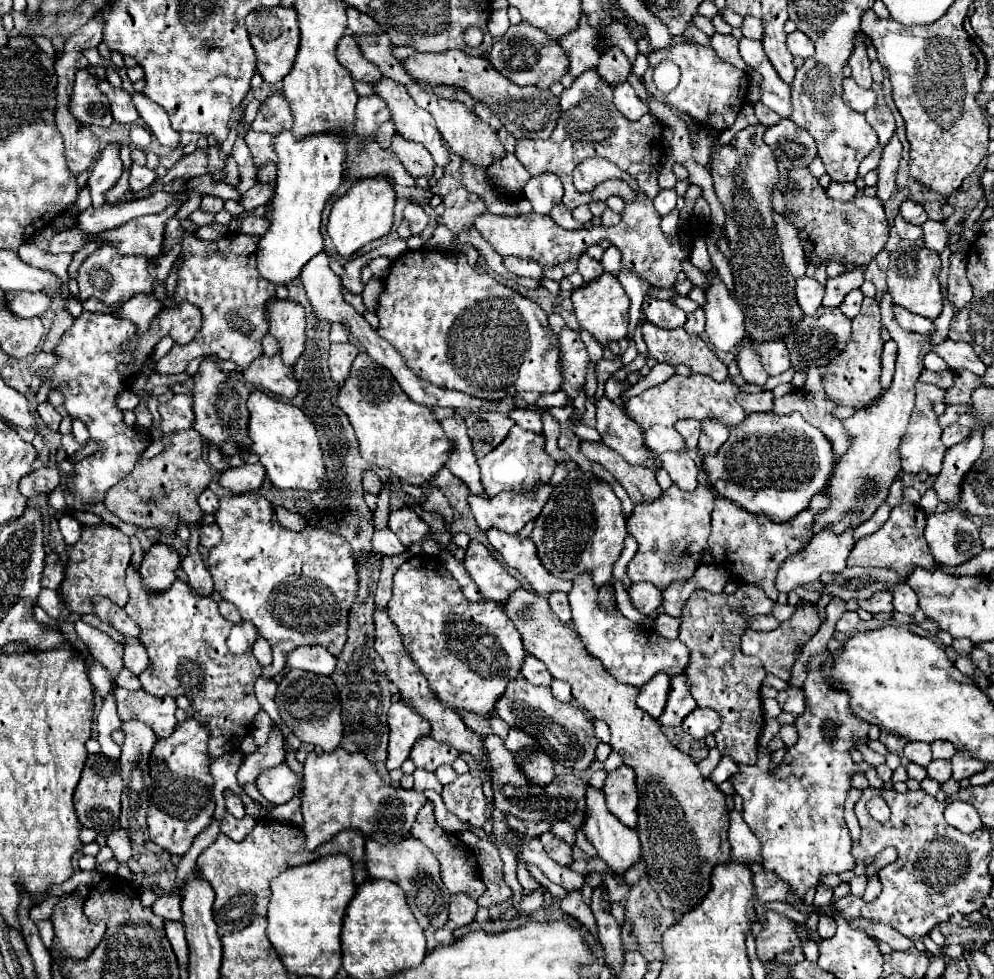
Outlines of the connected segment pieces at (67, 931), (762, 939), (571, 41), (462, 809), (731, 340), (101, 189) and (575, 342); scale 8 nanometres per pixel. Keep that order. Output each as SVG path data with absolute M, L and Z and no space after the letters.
M63 894L57 900L51 914L51 922L55 928L55 946L51 950L53 956L61 954L71 958L87 958L101 942L105 924L101 924L101 920L85 920L83 902L85 898L77 898L75 894Z
M767 912L765 918L767 918L767 924L757 936L757 956L761 962L767 962L775 954L791 950L795 944L799 944L793 920L777 912Z
M583 16L579 22L579 28L571 32L569 36L563 36L559 40L561 48L565 50L569 58L569 74L579 76L589 68L597 66L599 60L599 42L601 34L587 24L587 18Z
M471 772L457 776L455 782L443 788L443 802L449 812L467 822L473 828L481 828L485 822L485 794L483 780Z
M707 276L707 280L711 282L711 286L705 292L707 304L703 306L703 312L707 316L705 332L709 336L709 342L717 350L729 352L743 338L743 312L719 278Z
M111 142L107 144L95 166L93 166L93 172L91 172L91 178L87 182L89 186L89 192L91 192L91 198L93 198L93 206L103 206L105 204L105 192L109 188L115 186L115 182L119 180L119 176L123 174L123 164L121 164L121 158L119 158L119 144L117 142Z
M563 328L559 332L559 362L563 368L561 388L569 398L575 398L579 388L585 384L589 356L579 332Z

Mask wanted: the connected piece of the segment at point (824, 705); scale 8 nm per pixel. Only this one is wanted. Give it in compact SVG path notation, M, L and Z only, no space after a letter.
M819 654L805 664L807 680L803 690L807 698L807 708L795 720L799 740L795 746L787 748L781 766L775 772L769 772L761 770L759 766L739 764L741 772L737 772L731 778L737 794L743 798L743 820L749 824L751 832L761 842L763 870L773 870L779 878L787 880L797 898L803 898L811 886L817 886L821 876L841 874L845 870L855 868L855 860L851 854L851 838L847 824L843 820L843 804L851 788L851 776L857 772L857 766L849 756L849 750L855 748L855 742L867 740L869 724L865 724L865 720L851 712L847 692L835 692L825 680L821 680L823 662L825 654Z

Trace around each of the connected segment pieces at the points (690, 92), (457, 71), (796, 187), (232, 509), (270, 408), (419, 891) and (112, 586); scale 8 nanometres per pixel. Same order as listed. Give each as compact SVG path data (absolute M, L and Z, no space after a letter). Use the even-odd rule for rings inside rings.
M675 44L675 46L651 52L649 54L649 68L647 68L645 76L643 76L643 82L645 82L647 92L653 98L657 98L659 102L671 104L675 110L689 114L699 126L715 128L719 132L723 132L723 130L733 126L733 122L735 122L743 102L745 102L747 88L749 88L749 80L747 80L745 72L741 72L735 66L723 62L715 54L713 48L695 46L695 44ZM659 56L673 60L681 68L681 82L669 94L659 94L659 90L655 88L655 84L651 80L651 74L653 74L653 68L657 66L657 62L659 62Z
M447 50L447 52L439 52L439 54L415 52L413 56L401 60L401 66L419 84L457 86L457 88L463 88L465 92L469 92L469 96L473 96L475 102L489 104L489 110L501 120L501 124L507 128L507 132L511 136L515 136L517 140L521 140L521 138L545 140L551 136L551 132L557 126L557 118L559 118L561 110L559 110L559 98L553 96L551 90L543 90L543 88L535 88L535 86L527 86L527 88L517 86L511 80L505 80L505 76L501 76L489 64L487 58L467 56L461 50Z
M809 168L789 170L785 192L789 192L789 196L785 194L785 218L795 226L809 264L821 266L829 258L841 256L849 264L867 266L883 250L889 238L889 222L883 202L877 196L855 196L849 202L833 200L827 196L825 188L819 186Z
M253 492L239 496L223 496L221 506L215 512L217 524L223 532L221 544L209 550L207 568L213 576L215 590L225 602L237 606L243 620L249 620L257 632L269 642L273 650L273 664L263 668L265 678L275 678L293 648L319 644L333 656L339 656L347 640L347 614L357 596L357 568L353 560L353 548L337 534L321 528L307 526L303 532L291 532L277 522L273 504Z
M253 392L249 396L249 412L251 412L249 436L253 440L251 452L261 458L261 464L267 468L267 478L271 480L271 484L281 490L287 490L287 488L309 490L309 492L319 490L325 480L325 462L323 462L323 452L321 452L321 444L319 444L313 422L297 406L281 402L281 400L273 400L265 392Z
M407 838L395 846L381 846L373 840L367 840L365 864L367 864L367 872L371 878L391 880L405 890L409 908L413 910L421 928L429 928L429 926L443 928L445 926L445 922L449 920L451 894L445 892L445 886L441 882L437 858L433 856L433 852L429 852L429 848L423 842L419 842L415 838Z
M97 524L97 526L83 526L81 538L77 544L67 546L67 578L61 584L67 596L67 608L77 614L91 614L91 596L103 594L117 606L127 604L127 588L125 588L125 570L131 560L131 544L129 538L111 524Z

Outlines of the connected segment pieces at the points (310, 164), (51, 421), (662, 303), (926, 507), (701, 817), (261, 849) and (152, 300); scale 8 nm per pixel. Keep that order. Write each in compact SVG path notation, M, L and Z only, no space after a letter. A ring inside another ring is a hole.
M279 132L273 136L273 150L279 158L277 188L271 200L271 226L257 250L257 270L267 282L287 286L301 274L301 268L323 250L323 236L319 232L321 212L329 196L343 182L345 140L337 134L323 134L297 142L291 132Z
M43 402L41 406L37 406L37 412L39 412L39 416L41 416L41 420L43 420L43 424L45 424L47 428L51 428L53 432L59 432L61 416L57 414L57 410L55 410L49 402Z
M645 298L643 314L651 324L659 328L681 328L687 320L687 314L681 308L673 306L669 300L655 298Z
M931 488L929 492L925 492L925 496L923 496L921 502L919 502L919 508L921 508L927 516L931 516L931 514L935 514L935 512L947 512L947 506L945 506L941 500L937 500L933 488Z
M519 588L509 596L509 602L505 602L503 608L521 632L525 650L541 660L553 678L571 684L573 698L591 714L591 718L607 722L611 730L611 750L635 770L639 788L637 832L641 840L641 856L645 860L645 874L649 876L653 890L659 894L661 904L675 912L679 920L683 912L693 910L703 896L709 894L713 868L733 860L727 838L729 810L725 794L709 778L701 776L697 764L693 764L685 752L667 740L657 720L637 708L635 698L639 690L617 682L605 672L599 660L593 660L593 656L585 652L575 630L553 616L547 596ZM511 602L525 604L511 612Z
M261 818L255 828L241 842L233 842L223 832L217 834L215 842L203 850L197 858L197 872L205 876L215 890L213 916L219 926L219 934L243 930L257 916L267 914L269 904L269 882L283 870L317 860L317 852L323 856L327 850L309 852L305 848L305 834L293 824L279 824L271 818Z
M151 292L151 294L137 294L137 296L133 296L131 300L127 300L127 302L125 302L117 312L113 312L113 314L125 316L127 320L135 322L141 332L145 332L145 330L149 328L151 316L157 314L157 306L161 306L161 304L159 304L159 300L153 296L153 292Z

